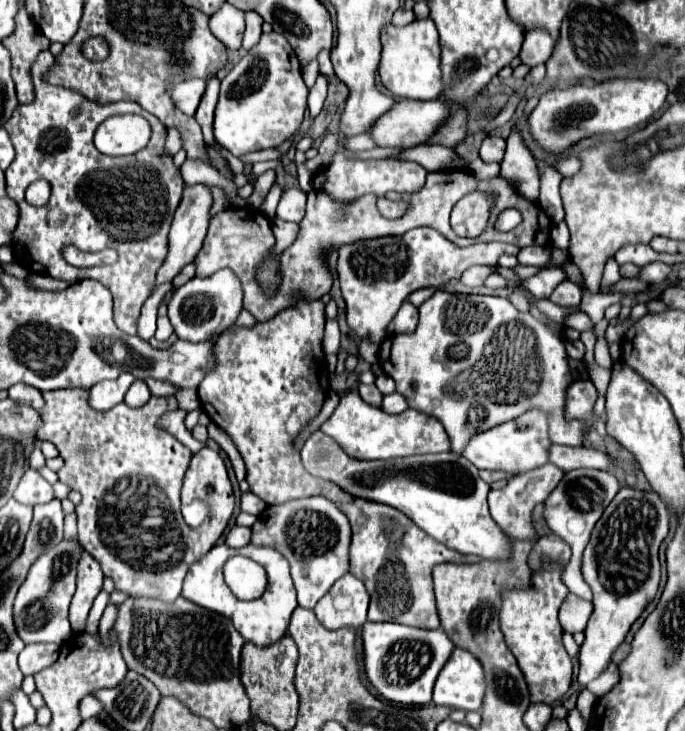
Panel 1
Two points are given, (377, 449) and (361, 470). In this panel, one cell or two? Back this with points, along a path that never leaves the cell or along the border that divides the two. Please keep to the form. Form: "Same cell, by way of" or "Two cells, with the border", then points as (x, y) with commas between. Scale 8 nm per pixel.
Two cells, with the border (320, 430), (332, 437), (332, 439), (335, 439), (340, 444), (340, 447), (343, 447), (343, 450), (348, 452), (348, 455), (355, 458), (382, 462)

